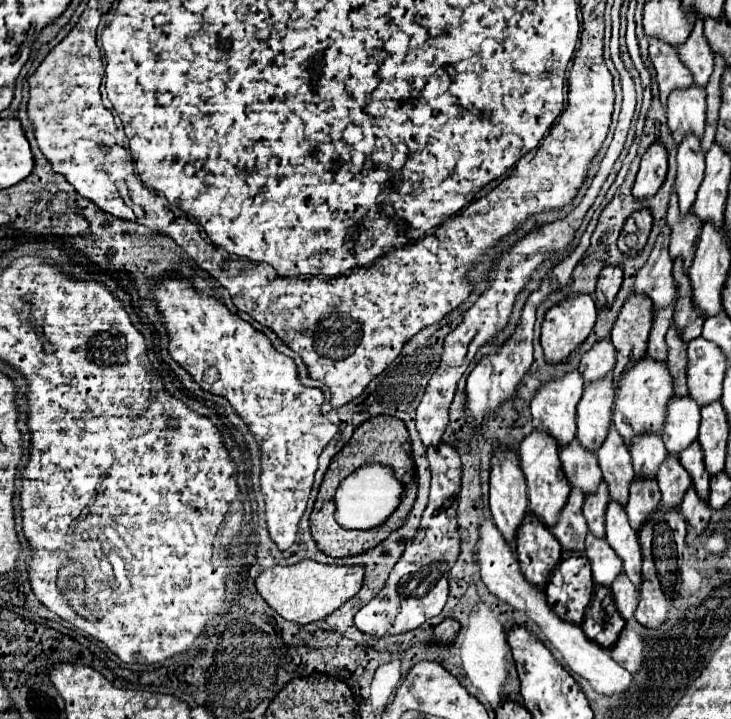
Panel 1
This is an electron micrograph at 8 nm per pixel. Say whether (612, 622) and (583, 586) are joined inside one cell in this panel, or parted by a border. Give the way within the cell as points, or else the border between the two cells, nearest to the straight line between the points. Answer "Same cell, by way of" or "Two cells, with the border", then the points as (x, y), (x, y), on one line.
Two cells, with the border (581, 624), (582, 620), (585, 618), (586, 610), (588, 609), (590, 602), (592, 601), (595, 585)

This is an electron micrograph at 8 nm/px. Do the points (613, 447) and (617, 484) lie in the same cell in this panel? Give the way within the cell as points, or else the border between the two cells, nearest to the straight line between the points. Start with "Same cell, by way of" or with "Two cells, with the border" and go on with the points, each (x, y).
Same cell, by way of (611, 467), (618, 477)

